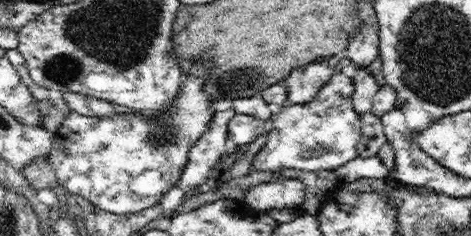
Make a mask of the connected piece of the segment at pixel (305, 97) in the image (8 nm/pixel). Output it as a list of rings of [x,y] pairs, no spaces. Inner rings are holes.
[[[321,59],[292,70],[286,78],[288,99],[296,104],[310,102],[335,73],[333,68],[328,67],[329,59]]]

